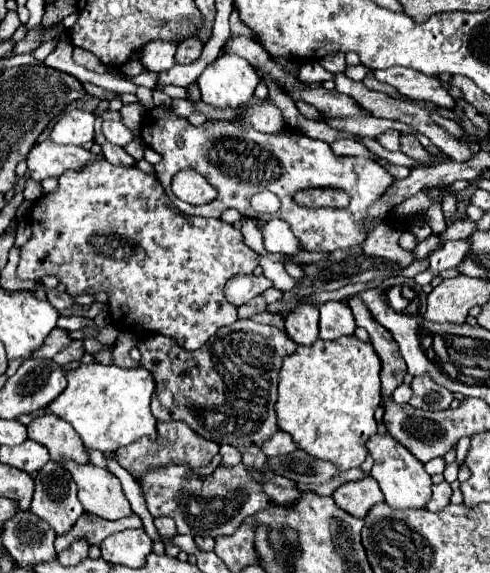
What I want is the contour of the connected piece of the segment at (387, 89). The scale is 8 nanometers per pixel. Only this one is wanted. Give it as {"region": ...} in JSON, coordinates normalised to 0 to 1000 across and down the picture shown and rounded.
{"region":[[[761,122],[753,124],[751,131],[743,136],[741,145],[753,157],[782,161],[808,175],[822,176],[822,168],[818,169],[806,154],[786,145],[778,145],[765,136]]]}

